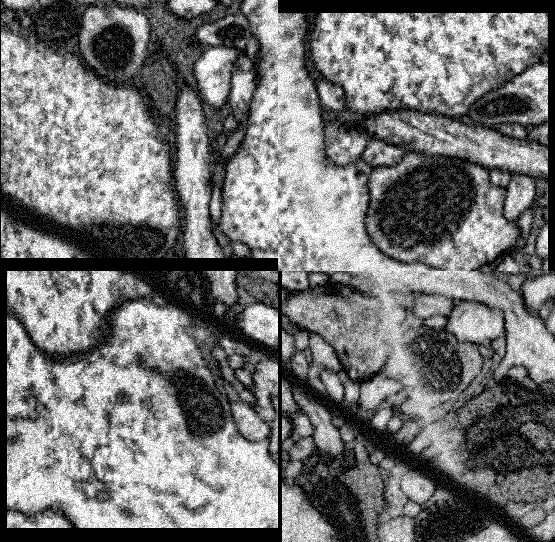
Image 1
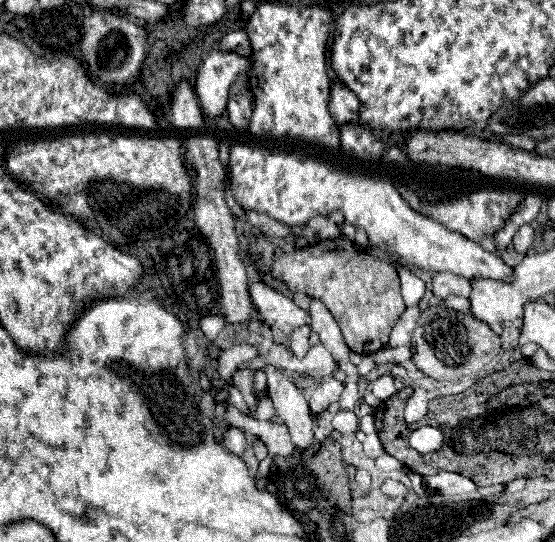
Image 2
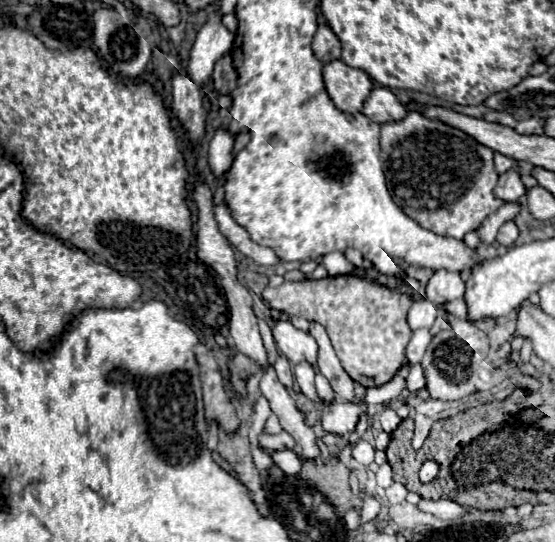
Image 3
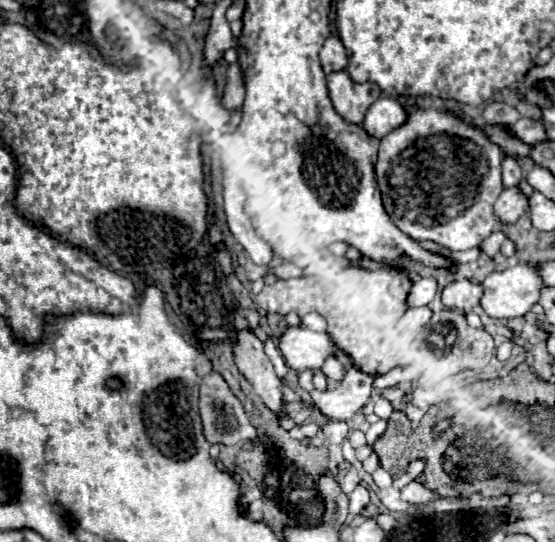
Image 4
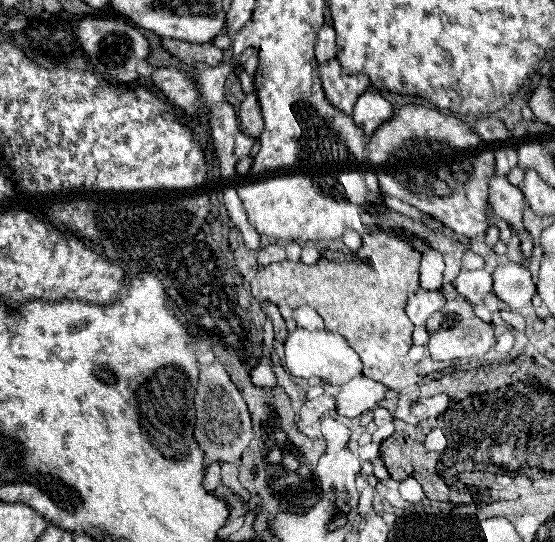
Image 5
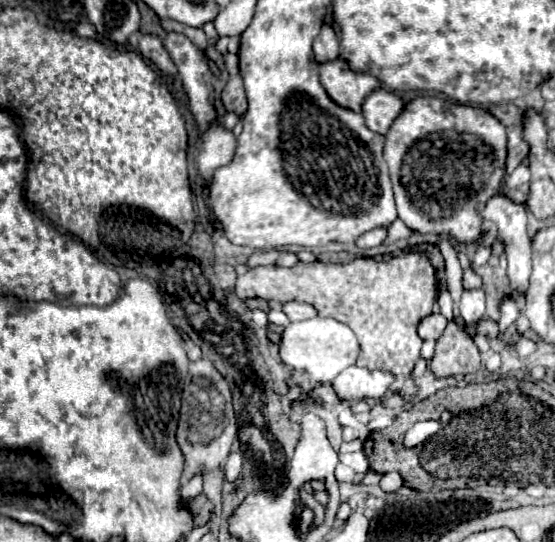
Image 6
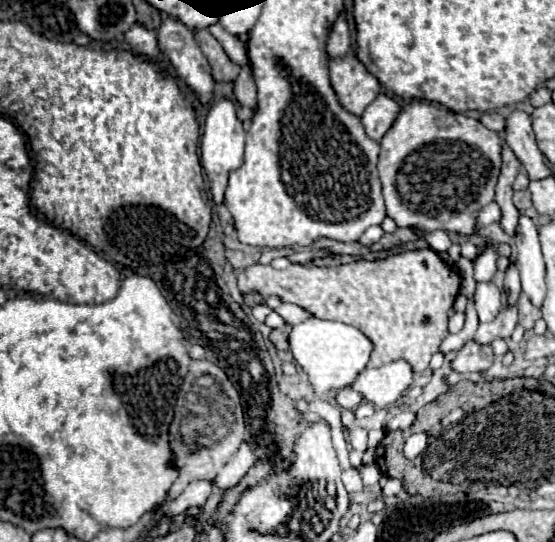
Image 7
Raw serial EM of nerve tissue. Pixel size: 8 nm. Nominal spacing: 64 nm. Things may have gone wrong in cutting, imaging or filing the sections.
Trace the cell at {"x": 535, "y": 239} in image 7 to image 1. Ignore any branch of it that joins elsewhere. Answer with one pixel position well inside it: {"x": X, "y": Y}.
{"x": 521, "y": 192}

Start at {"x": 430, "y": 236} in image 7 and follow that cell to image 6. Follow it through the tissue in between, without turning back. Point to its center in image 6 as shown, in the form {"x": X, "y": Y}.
{"x": 454, "y": 272}

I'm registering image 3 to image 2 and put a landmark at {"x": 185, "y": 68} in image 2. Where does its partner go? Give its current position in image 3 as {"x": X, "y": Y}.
{"x": 174, "y": 51}

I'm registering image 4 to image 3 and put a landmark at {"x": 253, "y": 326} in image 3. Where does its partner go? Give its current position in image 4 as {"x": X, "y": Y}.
{"x": 251, "y": 332}

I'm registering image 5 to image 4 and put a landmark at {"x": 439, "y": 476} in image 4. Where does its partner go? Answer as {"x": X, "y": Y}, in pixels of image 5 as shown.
{"x": 439, "y": 480}

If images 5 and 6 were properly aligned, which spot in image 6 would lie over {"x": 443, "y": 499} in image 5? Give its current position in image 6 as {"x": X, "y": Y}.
{"x": 429, "y": 487}

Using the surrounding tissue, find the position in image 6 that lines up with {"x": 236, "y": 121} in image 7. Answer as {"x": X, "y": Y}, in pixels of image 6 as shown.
{"x": 228, "y": 127}

